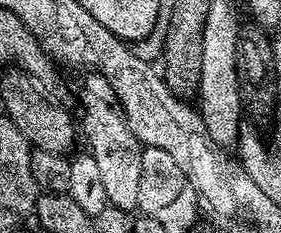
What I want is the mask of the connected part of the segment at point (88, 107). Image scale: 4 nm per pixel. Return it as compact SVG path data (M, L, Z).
M93 74L85 77L87 80L82 84L82 120L80 116L80 132L86 135L86 140L90 143L88 154L96 158L96 166L102 179L104 190L108 194L108 205L111 209L119 208L122 212L133 213L138 208L140 198L140 158L142 157L143 144L132 134L128 122L122 113L122 106L119 104L112 86L102 76Z

